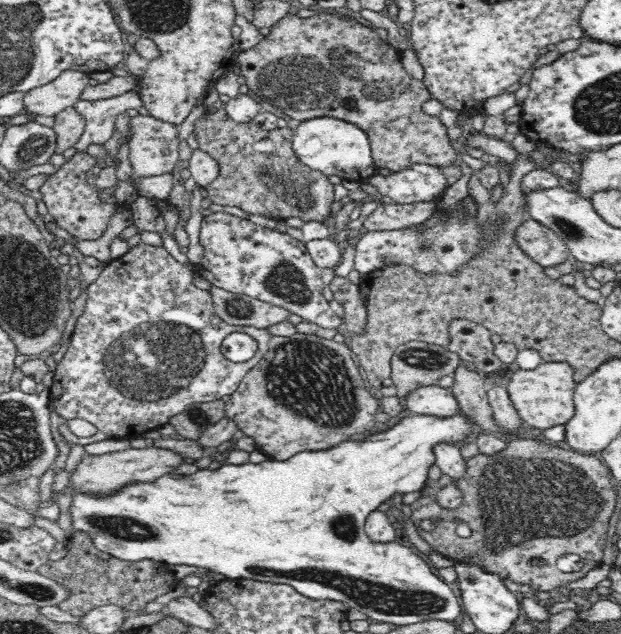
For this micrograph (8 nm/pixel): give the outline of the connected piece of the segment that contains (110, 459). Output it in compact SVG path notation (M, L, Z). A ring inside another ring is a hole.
M129 448L121 451L107 452L100 455L84 453L73 471L59 469L55 471L51 485L50 501L57 503L58 495L71 489L71 495L88 494L88 496L111 496L130 484L152 483L163 475L170 474L182 464L182 456L175 452L158 448Z

